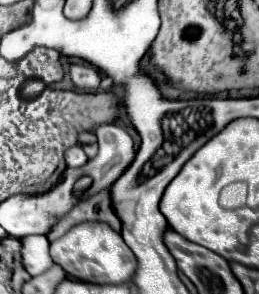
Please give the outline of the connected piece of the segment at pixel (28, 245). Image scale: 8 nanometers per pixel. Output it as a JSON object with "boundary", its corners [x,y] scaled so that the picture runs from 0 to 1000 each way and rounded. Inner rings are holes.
{"boundary":[[[131,799],[131,806],[93,806],[77,820],[85,820],[85,888],[124,942],[170,929],[201,905],[189,864],[193,827],[178,803]]]}

